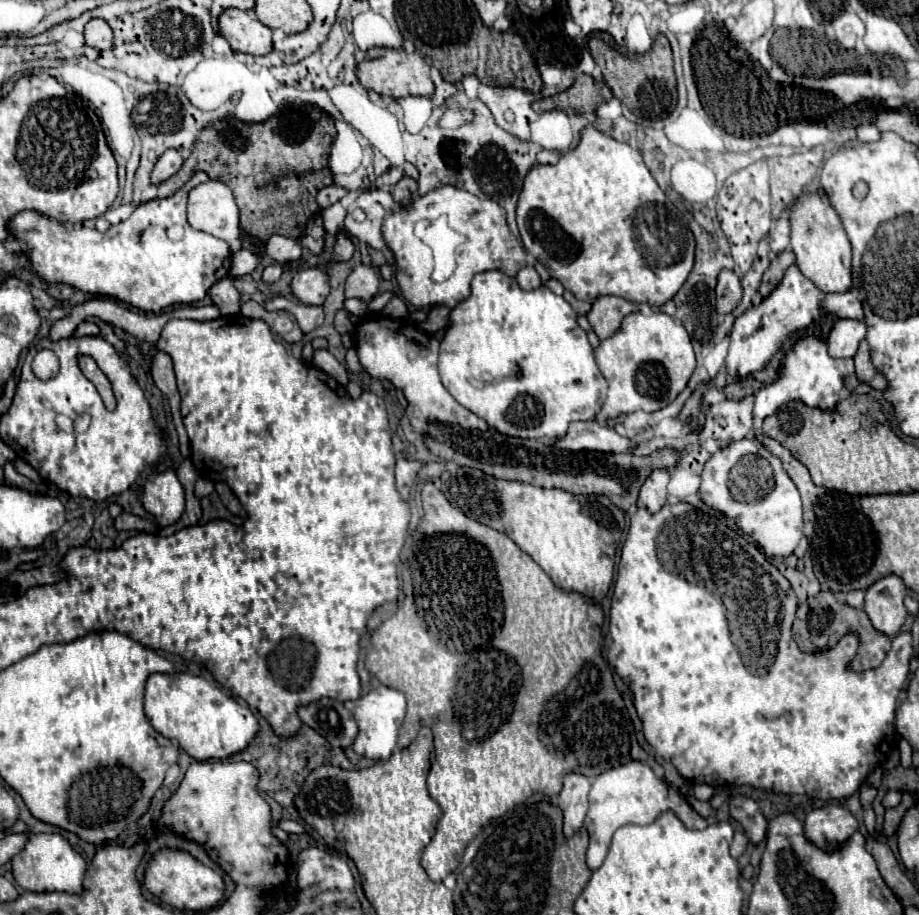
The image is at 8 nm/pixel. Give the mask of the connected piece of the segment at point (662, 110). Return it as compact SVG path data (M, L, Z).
M660 35L652 51L638 55L638 53L628 53L624 57L624 51L616 51L608 45L602 49L604 55L604 81L612 89L614 97L620 99L636 117L642 119L664 119L670 115L676 107L676 77L674 77L674 65L672 65L672 51L670 43L664 35Z

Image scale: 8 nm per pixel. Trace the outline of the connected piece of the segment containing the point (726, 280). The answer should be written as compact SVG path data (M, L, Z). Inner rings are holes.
M724 269L718 277L718 285L716 285L716 311L720 315L732 313L736 309L736 305L740 303L742 297L742 285L740 279L736 277L734 271Z

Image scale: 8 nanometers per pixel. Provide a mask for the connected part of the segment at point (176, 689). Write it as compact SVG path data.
M188 672L164 675L154 673L146 683L146 701L144 711L150 725L168 739L176 739L180 747L198 761L208 759L226 759L256 735L258 721L254 713L236 703L220 687L208 683L204 677L188 675Z

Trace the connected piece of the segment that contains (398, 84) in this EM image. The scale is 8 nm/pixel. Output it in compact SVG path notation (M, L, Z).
M388 49L388 53L384 57L378 59L366 59L364 63L358 65L358 79L366 89L372 89L380 95L386 97L394 97L394 99L402 99L408 95L414 97L432 97L434 95L434 83L430 79L430 65L422 59L422 55L418 53L406 53L406 51L394 51Z

